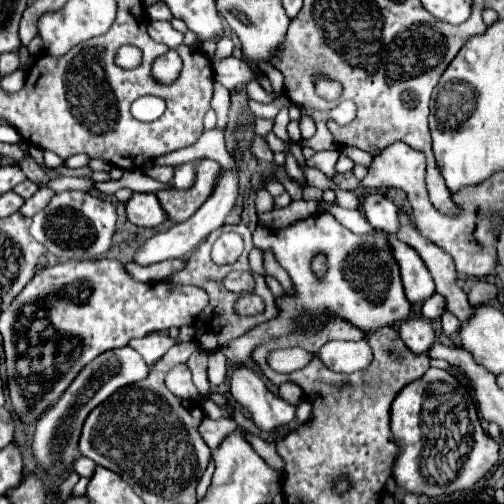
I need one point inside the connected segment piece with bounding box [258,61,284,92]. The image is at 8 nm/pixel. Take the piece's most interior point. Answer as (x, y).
(277, 79)

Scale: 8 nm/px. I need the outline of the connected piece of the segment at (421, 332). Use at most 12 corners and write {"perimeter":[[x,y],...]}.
{"perimeter":[[423,318],[399,326],[399,338],[413,354],[427,354],[435,330]]}

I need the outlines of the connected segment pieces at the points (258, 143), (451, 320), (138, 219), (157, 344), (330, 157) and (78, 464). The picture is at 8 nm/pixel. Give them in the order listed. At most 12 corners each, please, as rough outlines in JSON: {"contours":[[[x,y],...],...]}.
{"contours":[[[255,134],[251,142],[251,154],[259,160],[273,162],[273,152],[263,140]],[[446,311],[441,317],[443,334],[458,332],[459,320]],[[155,194],[125,202],[131,224],[155,228],[169,220]],[[159,332],[129,342],[151,366],[177,344]],[[315,152],[305,164],[335,178],[339,152]],[[80,455],[74,463],[74,471],[91,478],[96,464]]]}

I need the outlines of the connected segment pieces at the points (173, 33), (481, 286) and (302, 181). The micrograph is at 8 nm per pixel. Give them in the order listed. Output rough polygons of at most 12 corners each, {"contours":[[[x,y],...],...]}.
{"contours":[[[151,22],[149,36],[155,42],[177,48],[183,34],[169,22]],[[479,280],[467,292],[471,306],[497,298],[497,286]],[[285,152],[285,170],[301,187],[307,182],[297,158]]]}

